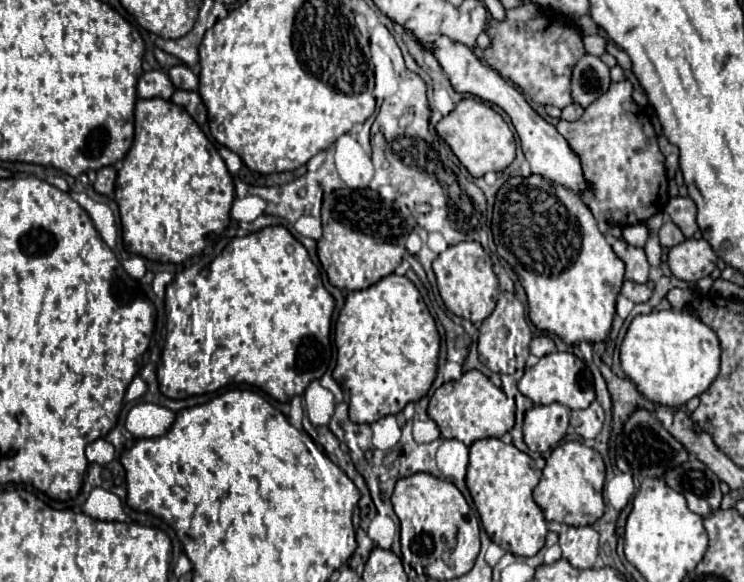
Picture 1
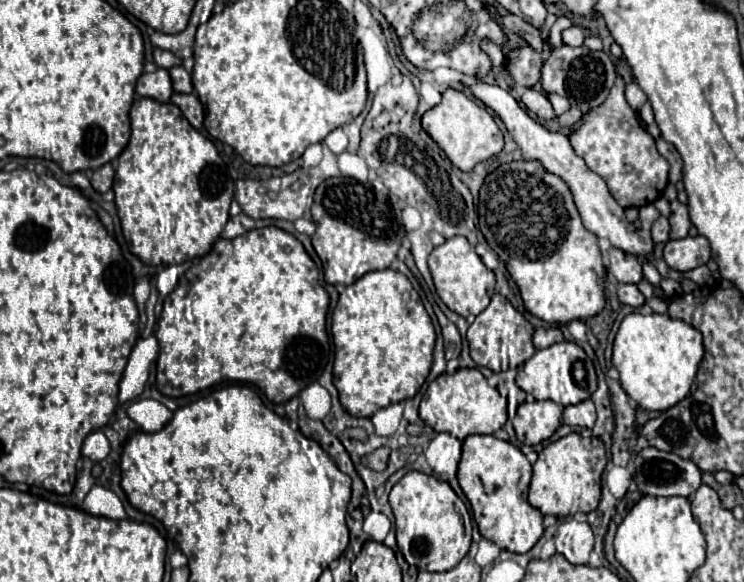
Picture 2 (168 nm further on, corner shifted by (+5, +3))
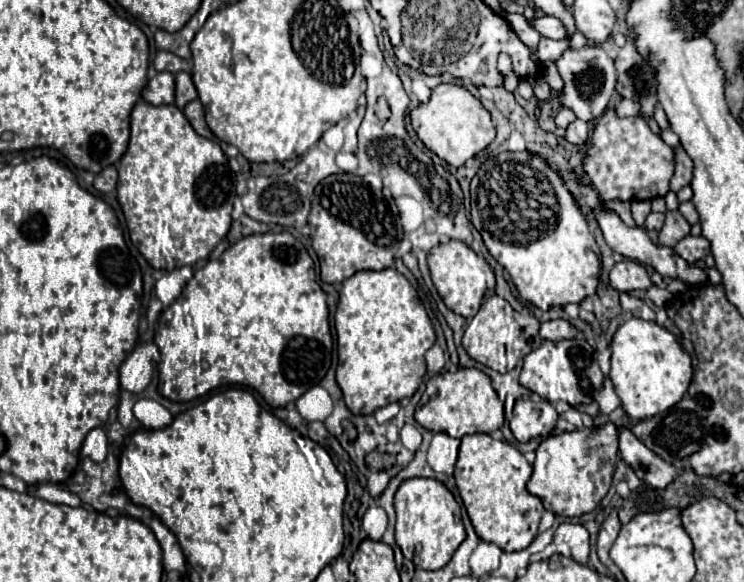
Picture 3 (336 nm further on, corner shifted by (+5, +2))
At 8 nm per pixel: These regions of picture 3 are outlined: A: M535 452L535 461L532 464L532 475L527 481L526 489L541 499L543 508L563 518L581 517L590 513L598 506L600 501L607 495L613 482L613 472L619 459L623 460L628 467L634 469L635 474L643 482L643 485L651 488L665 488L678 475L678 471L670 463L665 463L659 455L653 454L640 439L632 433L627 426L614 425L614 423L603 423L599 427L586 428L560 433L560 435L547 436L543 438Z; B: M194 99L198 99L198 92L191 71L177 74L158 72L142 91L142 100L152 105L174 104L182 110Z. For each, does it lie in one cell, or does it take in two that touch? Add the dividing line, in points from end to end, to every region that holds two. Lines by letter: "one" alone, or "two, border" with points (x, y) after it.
A: two, border (618, 428), (617, 453), (619, 458)
B: two, border (175, 74), (174, 89), (174, 103)

